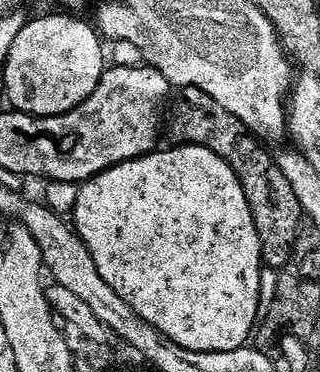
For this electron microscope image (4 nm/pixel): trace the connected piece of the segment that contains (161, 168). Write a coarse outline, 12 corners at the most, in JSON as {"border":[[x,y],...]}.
{"border":[[174,145],[80,187],[99,276],[191,352],[259,322],[237,173]]}

